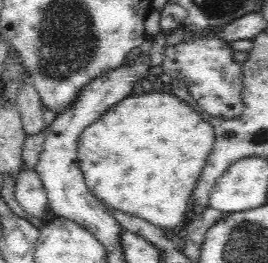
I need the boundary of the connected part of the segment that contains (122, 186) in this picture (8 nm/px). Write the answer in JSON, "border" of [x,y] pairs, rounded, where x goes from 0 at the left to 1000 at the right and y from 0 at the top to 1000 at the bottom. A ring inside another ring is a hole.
{"border":[[[511,350],[433,392],[310,494],[287,544],[287,620],[325,715],[407,802],[504,817],[578,863],[672,882],[694,844],[690,787],[720,726],[713,711],[750,665],[799,529],[795,479],[687,384],[634,354]]]}

